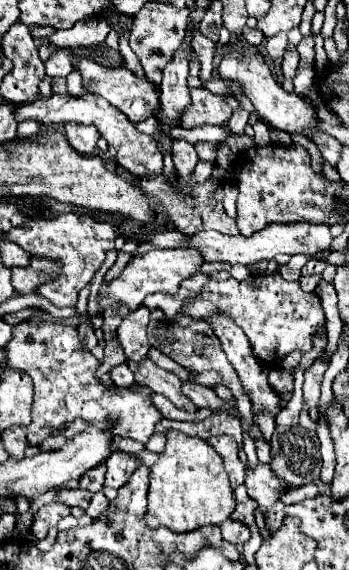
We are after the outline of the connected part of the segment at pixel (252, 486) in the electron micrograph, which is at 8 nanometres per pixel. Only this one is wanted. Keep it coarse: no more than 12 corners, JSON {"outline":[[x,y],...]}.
{"outline":[[266,464],[244,484],[260,508],[272,508],[290,486]]}

